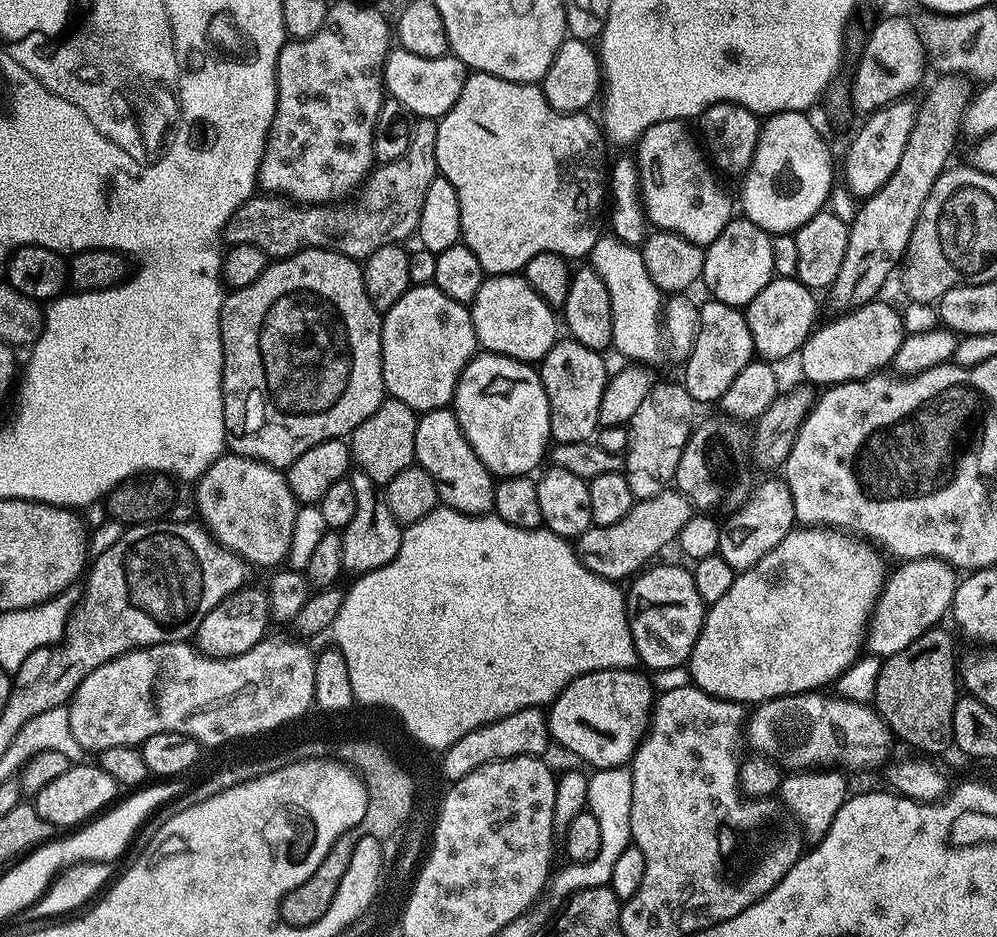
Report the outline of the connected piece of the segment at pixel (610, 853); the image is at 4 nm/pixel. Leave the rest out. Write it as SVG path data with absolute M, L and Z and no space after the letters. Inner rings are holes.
M628 766L619 768L602 768L593 771L588 776L589 796L587 811L598 818L598 831L602 834L602 850L598 850L598 858L585 864L565 863L560 873L557 871L550 884L550 892L561 898L567 898L583 888L603 888L611 885L614 874L614 862L618 862L618 854L632 844L632 831L630 830L630 802L634 794L632 769Z

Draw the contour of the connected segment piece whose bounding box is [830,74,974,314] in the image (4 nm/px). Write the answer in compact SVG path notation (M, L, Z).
M944 74L939 79L925 94L924 101L919 101L916 121L894 174L890 174L886 186L855 209L848 230L846 258L842 258L842 270L838 270L838 278L834 278L830 289L833 313L853 312L881 295L884 283L891 278L892 271L894 276L904 259L910 234L934 182L949 167L951 160L948 159L956 148L956 135L961 135L964 111L973 98L974 84L961 74Z

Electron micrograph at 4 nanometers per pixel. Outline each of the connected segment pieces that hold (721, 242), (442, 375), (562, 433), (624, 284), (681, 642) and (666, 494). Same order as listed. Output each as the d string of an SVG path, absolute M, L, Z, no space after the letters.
M734 218L714 238L714 242L707 245L704 253L704 274L702 279L708 287L711 299L729 304L735 308L743 309L767 284L774 278L774 250L772 249L772 236L763 232L757 224L746 218Z
M418 284L409 288L406 294L402 294L402 298L398 298L398 302L394 302L394 306L389 312L383 313L380 333L382 334L382 374L384 375L385 393L393 400L406 402L406 406L410 406L417 414L432 412L436 408L449 407L456 395L456 383L460 381L462 370L478 352L471 311L465 305L454 302L454 298L446 298L446 294L442 294L442 290L438 290L435 284Z
M560 338L539 361L540 381L550 406L551 439L556 444L592 440L601 427L602 394L610 379L604 359L601 353L582 346L574 339Z
M601 234L590 253L590 267L606 282L610 293L610 310L614 314L612 348L629 356L632 362L648 362L662 352L662 293L646 274L646 262L640 248L620 236Z
M660 563L645 567L629 583L633 584L626 588L628 621L636 647L636 658L641 665L645 664L645 669L651 670L687 665L706 615L705 602L698 594L698 586L694 586L691 571L687 567L679 568L676 564Z
M665 490L653 497L637 499L626 518L618 518L618 522L610 526L593 526L586 529L575 541L576 555L591 572L613 582L623 581L623 576L635 577L645 565L659 557L656 555L671 540L673 543L679 537L682 526L686 526L693 514L692 503L683 493L675 490Z

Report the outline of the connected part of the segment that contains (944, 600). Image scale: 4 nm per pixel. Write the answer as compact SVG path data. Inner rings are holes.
M927 556L921 560L906 560L899 565L901 568L896 573L889 575L885 581L884 589L880 594L879 601L873 612L870 621L869 633L866 637L866 644L873 655L887 658L904 650L910 642L920 637L922 633L941 623L943 616L951 611L953 596L956 593L958 583L957 569L953 568L944 560L936 556Z

